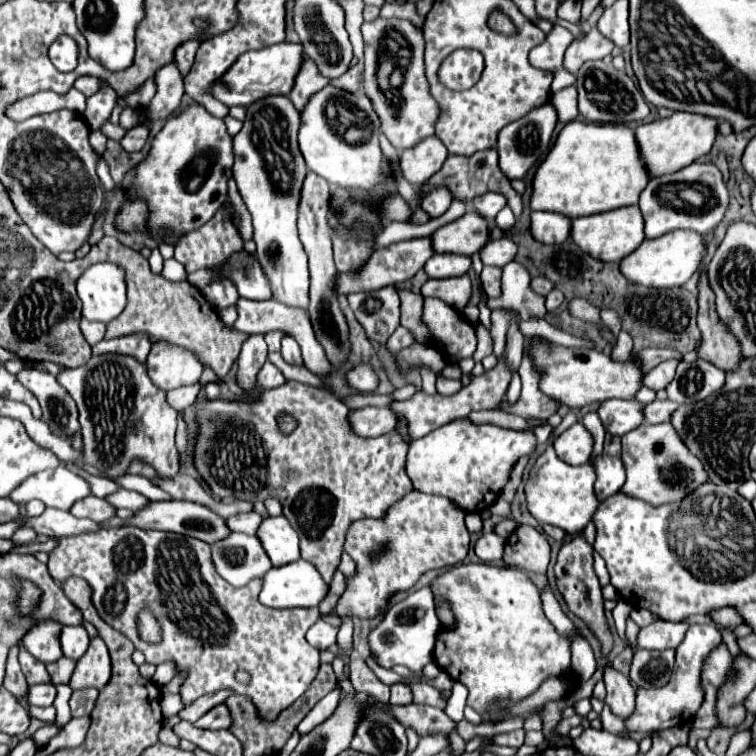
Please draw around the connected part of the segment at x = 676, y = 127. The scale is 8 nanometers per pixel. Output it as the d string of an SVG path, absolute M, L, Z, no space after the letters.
M673 112L669 118L661 118L635 128L635 136L643 154L643 162L651 170L651 176L661 176L677 172L679 168L685 168L697 158L709 154L717 138L717 120L711 120L709 116L695 116L689 112Z

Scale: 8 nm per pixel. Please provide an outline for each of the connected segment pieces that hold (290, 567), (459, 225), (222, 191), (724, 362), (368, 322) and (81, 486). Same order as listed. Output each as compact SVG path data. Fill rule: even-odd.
M307 560L271 568L263 576L259 600L269 608L313 608L327 596L329 584Z
M467 212L441 226L431 238L435 252L473 256L489 242L489 222L483 216L477 216L477 212Z
M191 104L165 122L163 130L153 138L149 152L151 154L135 166L135 180L127 188L127 196L141 196L147 202L151 210L149 224L153 228L167 226L179 234L201 228L207 220L215 216L215 212L227 200L227 180L231 178L233 146L225 122L221 118L211 116L201 104Z
M701 276L699 282L699 314L697 324L703 334L703 342L697 348L697 358L715 364L723 372L735 372L741 364L739 342L719 324L715 312L715 294L707 284L707 276Z
M395 286L349 294L347 300L369 340L385 342L399 326L399 294Z
M59 466L27 478L9 498L17 504L37 498L51 508L69 510L77 500L87 498L89 494L91 486L83 476L67 470L65 466Z

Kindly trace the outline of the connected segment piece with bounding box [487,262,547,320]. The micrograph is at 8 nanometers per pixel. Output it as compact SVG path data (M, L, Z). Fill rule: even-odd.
M511 262L503 268L503 296L487 300L489 310L501 308L501 306L519 310L521 320L543 318L547 312L545 298L539 296L537 292L533 292L531 274L519 262Z

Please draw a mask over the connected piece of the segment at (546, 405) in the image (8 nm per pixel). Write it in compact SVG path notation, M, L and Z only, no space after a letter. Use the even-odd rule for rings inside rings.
M525 347L519 369L521 382L523 382L521 396L515 404L501 402L499 410L507 412L507 414L521 416L525 420L547 420L551 414L557 412L559 404L555 400L551 400L549 396L545 396L543 392L539 392L541 374L537 374L531 366L533 364L529 358L529 348Z

